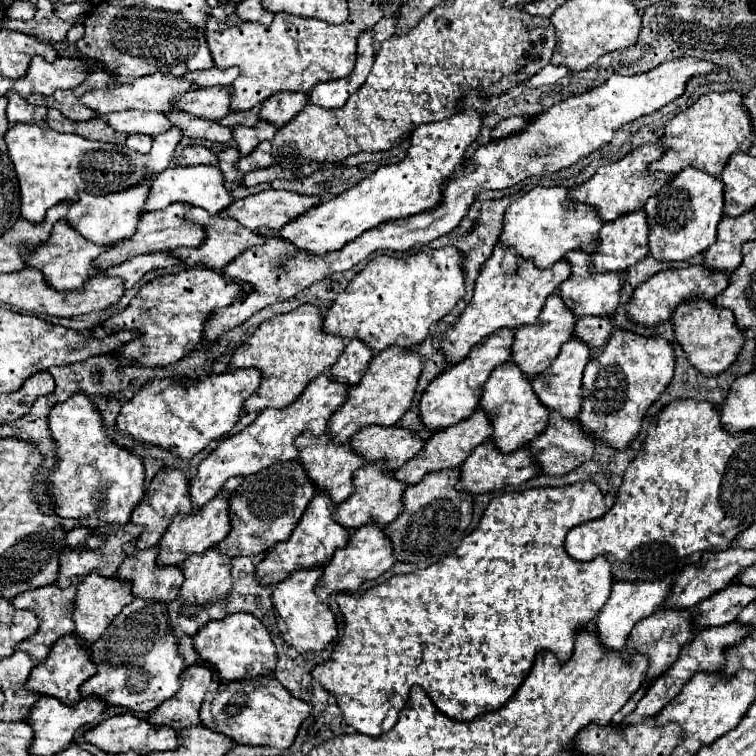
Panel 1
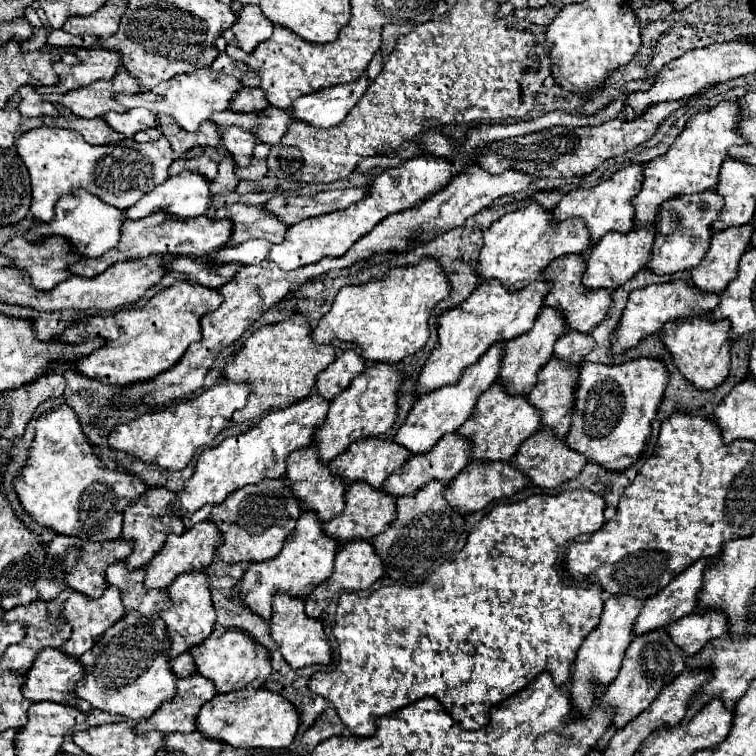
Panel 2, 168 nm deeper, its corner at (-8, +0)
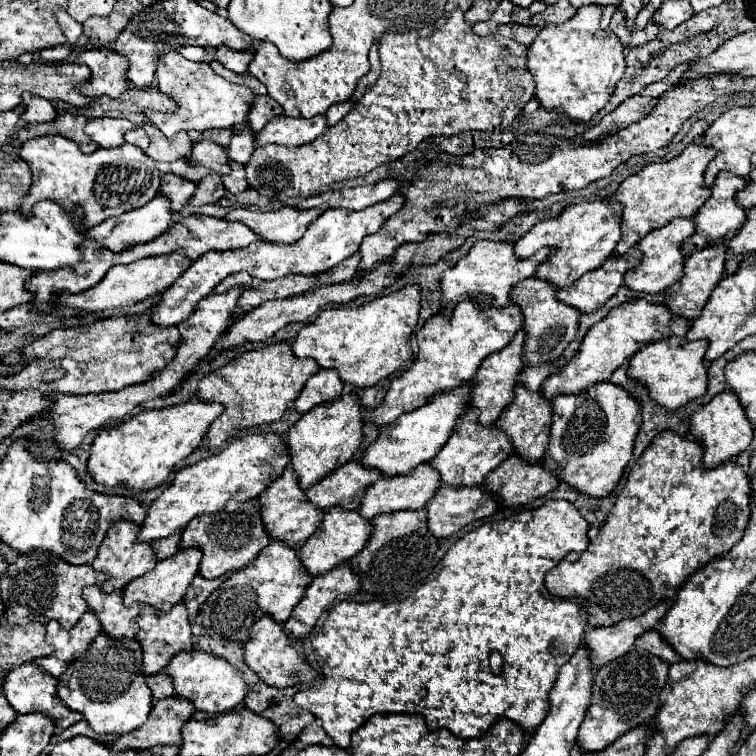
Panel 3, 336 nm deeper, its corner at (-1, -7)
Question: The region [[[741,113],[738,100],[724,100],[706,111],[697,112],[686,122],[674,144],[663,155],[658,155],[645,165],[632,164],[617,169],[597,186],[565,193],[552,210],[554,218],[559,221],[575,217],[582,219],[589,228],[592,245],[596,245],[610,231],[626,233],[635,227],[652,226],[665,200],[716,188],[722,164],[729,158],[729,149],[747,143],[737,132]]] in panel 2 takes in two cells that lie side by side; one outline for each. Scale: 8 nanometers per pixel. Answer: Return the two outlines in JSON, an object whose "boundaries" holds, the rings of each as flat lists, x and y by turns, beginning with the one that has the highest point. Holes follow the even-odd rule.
{"boundaries":[[[724,100,706,111,697,112,686,122,674,144,663,155,658,155,644,165,642,189,632,200,635,227,652,226,659,207,671,197,716,188,722,164,729,158,729,149,747,143,737,132,741,113,738,100]],[[632,164,614,172,607,180,603,180,594,187,577,188,563,195,560,203,553,208,556,220,580,218,589,228,592,245,596,245,602,236,610,231,631,232,635,228,635,209,632,200,642,189,642,164]]]}

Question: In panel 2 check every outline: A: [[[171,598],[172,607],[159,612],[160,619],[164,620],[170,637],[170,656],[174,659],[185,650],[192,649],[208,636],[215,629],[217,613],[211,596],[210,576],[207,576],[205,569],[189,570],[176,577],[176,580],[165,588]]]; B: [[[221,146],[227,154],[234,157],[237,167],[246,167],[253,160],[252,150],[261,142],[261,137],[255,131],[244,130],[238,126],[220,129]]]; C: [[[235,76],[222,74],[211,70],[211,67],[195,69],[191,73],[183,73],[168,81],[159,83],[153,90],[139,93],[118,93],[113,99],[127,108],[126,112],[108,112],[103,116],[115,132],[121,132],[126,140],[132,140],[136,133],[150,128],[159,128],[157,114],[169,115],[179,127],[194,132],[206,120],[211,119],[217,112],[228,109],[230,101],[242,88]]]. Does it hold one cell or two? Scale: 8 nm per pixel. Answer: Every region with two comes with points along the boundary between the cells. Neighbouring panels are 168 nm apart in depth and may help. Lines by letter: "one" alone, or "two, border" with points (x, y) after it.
A: one
B: one
C: two, border (128, 109), (138, 106), (147, 107), (156, 115)

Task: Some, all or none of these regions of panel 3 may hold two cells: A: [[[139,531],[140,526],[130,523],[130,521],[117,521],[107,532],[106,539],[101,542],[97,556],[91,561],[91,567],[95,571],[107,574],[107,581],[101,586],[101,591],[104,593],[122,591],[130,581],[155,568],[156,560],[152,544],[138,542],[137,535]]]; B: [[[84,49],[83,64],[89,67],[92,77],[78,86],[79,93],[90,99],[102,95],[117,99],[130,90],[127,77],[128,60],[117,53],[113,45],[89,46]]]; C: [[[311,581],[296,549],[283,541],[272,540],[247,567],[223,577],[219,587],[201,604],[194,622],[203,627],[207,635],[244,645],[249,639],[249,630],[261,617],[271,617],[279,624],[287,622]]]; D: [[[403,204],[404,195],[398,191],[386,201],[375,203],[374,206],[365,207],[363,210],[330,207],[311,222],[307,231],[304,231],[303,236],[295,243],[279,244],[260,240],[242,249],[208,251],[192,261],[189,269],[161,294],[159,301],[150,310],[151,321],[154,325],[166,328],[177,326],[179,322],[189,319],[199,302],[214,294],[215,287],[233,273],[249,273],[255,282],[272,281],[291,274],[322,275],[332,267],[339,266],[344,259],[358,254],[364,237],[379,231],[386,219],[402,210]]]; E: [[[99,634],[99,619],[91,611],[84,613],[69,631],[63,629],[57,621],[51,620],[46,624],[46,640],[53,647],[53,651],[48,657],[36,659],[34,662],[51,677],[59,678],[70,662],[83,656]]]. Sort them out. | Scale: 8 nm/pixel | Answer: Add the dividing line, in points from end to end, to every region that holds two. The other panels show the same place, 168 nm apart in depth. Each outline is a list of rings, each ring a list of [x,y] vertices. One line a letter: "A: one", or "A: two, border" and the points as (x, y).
A: one
B: one
C: one
D: one
E: one

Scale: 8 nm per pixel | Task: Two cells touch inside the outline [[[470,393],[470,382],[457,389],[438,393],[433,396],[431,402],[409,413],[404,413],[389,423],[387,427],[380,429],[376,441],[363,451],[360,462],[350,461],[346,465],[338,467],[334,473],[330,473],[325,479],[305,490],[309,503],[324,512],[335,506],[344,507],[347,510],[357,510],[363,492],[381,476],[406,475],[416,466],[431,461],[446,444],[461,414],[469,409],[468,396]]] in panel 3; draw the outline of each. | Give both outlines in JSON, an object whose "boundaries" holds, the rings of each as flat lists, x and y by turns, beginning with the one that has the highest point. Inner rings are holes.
{"boundaries":[[[467,382,457,389,438,393,426,405,404,413,389,423,387,427,380,429,376,441,363,451,361,464,366,469,379,471,384,477,396,477,406,475,416,466,428,463,446,444,461,414,469,409,468,396,470,393,471,385,470,382]],[[350,461,305,490,305,495,309,503,324,512,335,506,357,510,363,492,381,476,379,471,366,469,361,462]]]}

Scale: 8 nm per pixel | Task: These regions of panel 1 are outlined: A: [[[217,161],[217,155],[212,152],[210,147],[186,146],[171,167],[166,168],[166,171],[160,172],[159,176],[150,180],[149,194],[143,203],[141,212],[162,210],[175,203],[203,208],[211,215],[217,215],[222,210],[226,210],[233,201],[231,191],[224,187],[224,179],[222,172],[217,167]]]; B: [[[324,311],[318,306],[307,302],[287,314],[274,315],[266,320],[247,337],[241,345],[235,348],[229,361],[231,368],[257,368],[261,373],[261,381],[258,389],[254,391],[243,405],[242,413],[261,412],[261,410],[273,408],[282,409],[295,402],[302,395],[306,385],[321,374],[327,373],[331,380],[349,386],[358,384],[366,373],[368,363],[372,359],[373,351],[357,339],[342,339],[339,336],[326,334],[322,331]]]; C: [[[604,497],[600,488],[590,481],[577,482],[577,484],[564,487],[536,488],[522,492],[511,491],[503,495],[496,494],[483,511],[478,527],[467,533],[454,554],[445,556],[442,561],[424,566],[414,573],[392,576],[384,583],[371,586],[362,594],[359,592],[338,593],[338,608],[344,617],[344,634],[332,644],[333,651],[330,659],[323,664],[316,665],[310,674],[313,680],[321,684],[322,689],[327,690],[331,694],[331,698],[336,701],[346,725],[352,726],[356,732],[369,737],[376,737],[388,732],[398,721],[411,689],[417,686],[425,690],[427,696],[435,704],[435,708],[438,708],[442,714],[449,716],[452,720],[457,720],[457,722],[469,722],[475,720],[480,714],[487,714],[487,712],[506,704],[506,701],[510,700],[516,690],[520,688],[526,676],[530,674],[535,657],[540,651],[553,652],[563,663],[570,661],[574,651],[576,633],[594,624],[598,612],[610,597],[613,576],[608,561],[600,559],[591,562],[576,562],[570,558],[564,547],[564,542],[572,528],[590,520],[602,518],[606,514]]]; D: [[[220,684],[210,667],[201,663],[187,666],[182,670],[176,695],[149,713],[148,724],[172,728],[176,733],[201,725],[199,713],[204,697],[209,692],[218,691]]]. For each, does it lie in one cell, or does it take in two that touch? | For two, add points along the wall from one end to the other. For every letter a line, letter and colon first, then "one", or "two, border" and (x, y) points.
A: two, border (173, 165), (204, 164), (216, 166)
B: two, border (346, 340), (343, 349), (328, 369), (328, 373)
C: one
D: one

